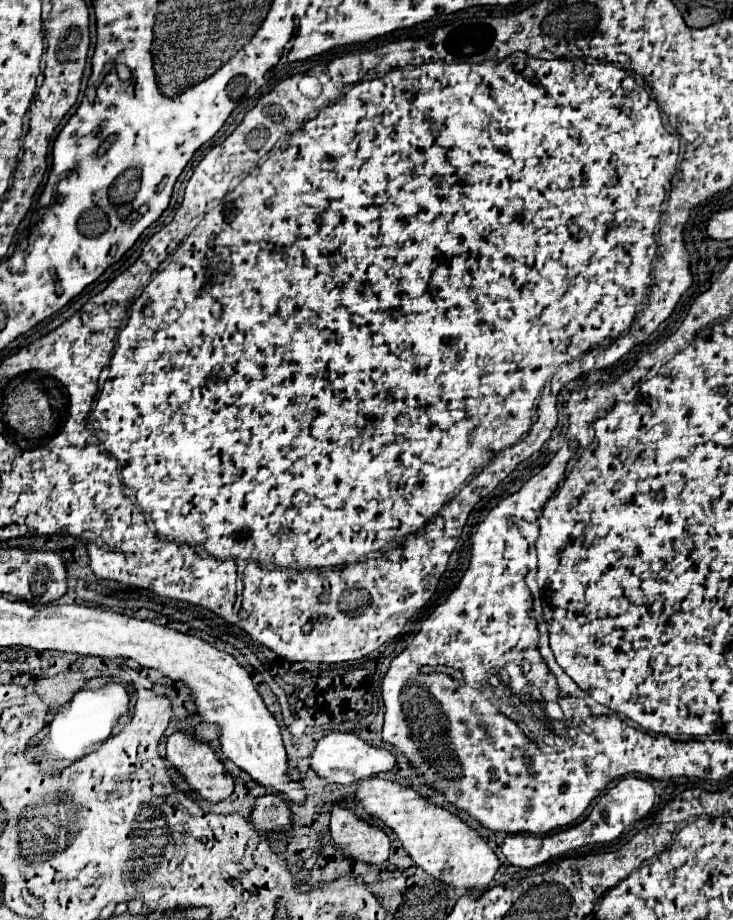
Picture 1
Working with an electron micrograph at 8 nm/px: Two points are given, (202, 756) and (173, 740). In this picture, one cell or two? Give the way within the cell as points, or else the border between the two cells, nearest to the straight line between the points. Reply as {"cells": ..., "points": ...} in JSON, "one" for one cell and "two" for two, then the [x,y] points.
{"cells":"one","points":[[188,749]]}

